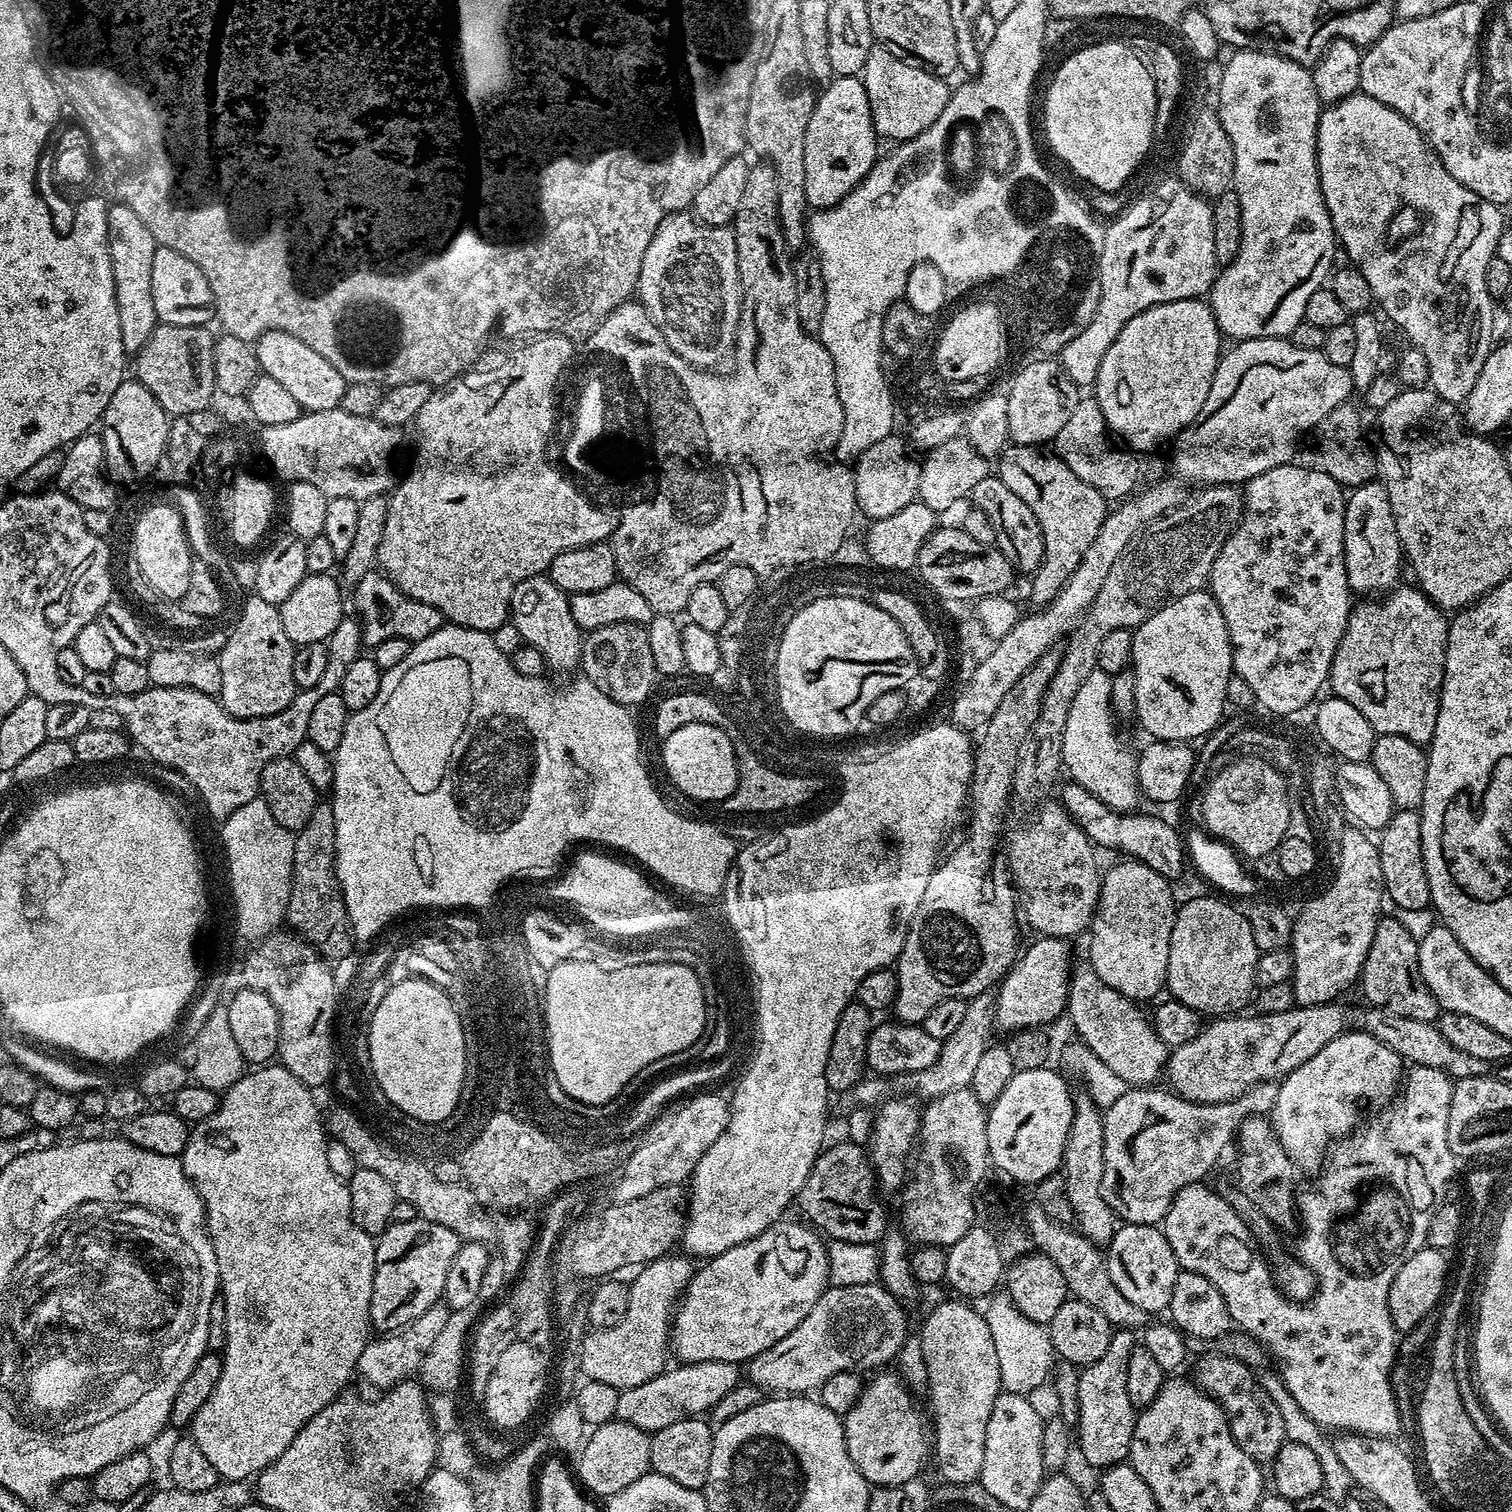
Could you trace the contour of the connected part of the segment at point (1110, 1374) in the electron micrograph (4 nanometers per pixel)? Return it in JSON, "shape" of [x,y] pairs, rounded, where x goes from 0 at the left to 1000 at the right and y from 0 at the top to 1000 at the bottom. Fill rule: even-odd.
{"shape":[[[736,880],[731,896],[714,908],[713,939],[710,947],[713,950],[713,960],[724,972],[736,971],[737,968],[744,968],[747,965],[753,933],[747,927],[747,921],[745,920],[745,903],[747,901],[747,896],[752,890],[751,880]]]}

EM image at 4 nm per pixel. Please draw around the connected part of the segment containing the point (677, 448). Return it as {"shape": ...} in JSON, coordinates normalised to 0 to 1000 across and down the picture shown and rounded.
{"shape":[[[507,107],[498,108],[495,112],[493,126],[487,140],[485,153],[487,154],[487,167],[488,168],[488,181],[491,191],[489,202],[489,215],[487,219],[485,239],[487,244],[482,249],[476,249],[474,245],[460,243],[454,237],[446,234],[434,218],[430,208],[423,200],[410,201],[403,207],[394,218],[389,222],[392,224],[392,230],[402,230],[402,233],[407,233],[407,235],[413,235],[415,238],[415,243],[418,243],[418,249],[421,249],[421,254],[423,254],[423,259],[429,262],[429,267],[431,267],[431,280],[434,280],[434,299],[437,299],[437,307],[439,307],[439,315],[437,315],[437,328],[434,328],[434,333],[429,333],[429,336],[418,336],[415,341],[413,341],[413,347],[407,347],[403,355],[403,359],[407,370],[407,378],[409,383],[413,386],[419,388],[427,398],[430,398],[432,405],[437,407],[446,408],[452,405],[456,398],[456,393],[465,386],[474,385],[483,374],[493,374],[501,380],[501,382],[508,382],[515,380],[517,374],[526,373],[540,373],[542,368],[548,368],[550,363],[560,360],[561,351],[563,349],[563,343],[567,343],[566,325],[565,324],[564,310],[559,305],[553,302],[553,296],[558,281],[557,266],[554,263],[554,255],[552,247],[552,239],[546,231],[546,229],[538,220],[533,219],[530,213],[528,213],[528,205],[525,197],[524,175],[521,175],[520,170],[516,167],[519,161],[519,155],[516,154],[516,146],[513,145],[515,139],[515,126],[513,125],[513,113]]]}

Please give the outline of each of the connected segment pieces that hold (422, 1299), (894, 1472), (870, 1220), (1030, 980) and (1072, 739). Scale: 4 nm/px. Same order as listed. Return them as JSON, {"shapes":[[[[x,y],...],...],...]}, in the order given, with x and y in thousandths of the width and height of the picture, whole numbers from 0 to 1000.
{"shapes":[[[[280,806],[257,810],[257,813],[252,815],[249,820],[247,848],[245,856],[245,878],[251,882],[260,881],[261,878],[269,877],[269,874],[274,874],[276,869],[282,869],[284,864],[289,862],[294,856],[295,842],[298,841],[298,835],[300,835],[300,829],[303,829],[305,822],[304,817],[300,813]]],[[[582,906],[579,908],[579,910],[577,913],[572,915],[571,916],[569,923],[566,926],[566,929],[563,931],[561,935],[557,937],[558,940],[558,950],[560,951],[560,959],[562,962],[562,964],[565,967],[565,970],[567,970],[567,972],[570,975],[570,978],[573,978],[575,980],[575,982],[581,983],[585,984],[586,983],[591,983],[592,984],[595,984],[596,983],[603,982],[603,979],[605,978],[606,976],[608,975],[608,972],[611,970],[611,965],[614,965],[615,963],[615,950],[611,948],[611,939],[612,942],[612,937],[608,935],[608,931],[606,929],[606,924],[604,923],[602,920],[600,915],[595,911],[595,909],[592,907],[590,906]]],[[[563,755],[546,759],[538,769],[533,782],[528,792],[528,797],[532,802],[534,809],[542,813],[546,818],[565,823],[579,823],[584,820],[588,812],[587,804],[585,802],[585,796],[582,794],[581,781],[575,763],[569,757]]],[[[687,620],[674,632],[669,642],[663,647],[659,655],[659,667],[657,669],[658,679],[665,683],[693,679],[706,667],[708,641],[710,638],[708,624],[703,620]]],[[[726,443],[716,451],[708,472],[705,472],[705,483],[702,488],[702,505],[708,515],[714,519],[721,525],[724,525],[731,533],[739,537],[748,537],[755,529],[753,512],[751,511],[752,498],[748,497],[738,487],[735,482],[735,448]]]]}

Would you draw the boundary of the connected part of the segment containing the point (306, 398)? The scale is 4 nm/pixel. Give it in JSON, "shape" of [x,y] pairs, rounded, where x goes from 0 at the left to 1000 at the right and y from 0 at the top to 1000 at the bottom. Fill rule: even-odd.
{"shape":[[[175,220],[168,226],[168,229],[173,247],[183,251],[196,264],[201,272],[221,271],[225,269],[229,252],[218,239],[216,239],[216,237],[213,237],[213,234],[205,231],[202,226],[194,224],[194,221]]]}

